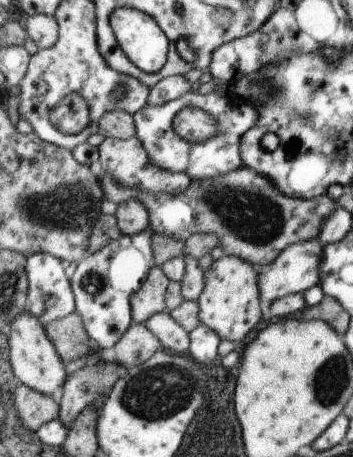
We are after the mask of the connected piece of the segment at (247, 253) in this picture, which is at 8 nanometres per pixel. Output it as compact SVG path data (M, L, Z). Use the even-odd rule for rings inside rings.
M244 166L214 178L191 180L187 189L176 195L123 188L106 173L96 179L103 188L105 199L116 205L126 198L140 200L154 233L183 241L196 233L216 234L224 254L240 256L257 266L274 262L291 244L318 238L325 220L337 206L328 196L310 199L285 196L270 180Z

